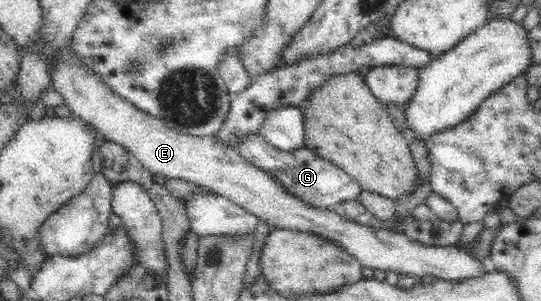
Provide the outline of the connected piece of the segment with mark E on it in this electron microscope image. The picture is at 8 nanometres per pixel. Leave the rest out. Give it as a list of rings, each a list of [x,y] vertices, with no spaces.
[[[69,49],[63,51],[61,57],[62,63],[55,67],[53,73],[53,89],[63,96],[73,115],[99,131],[105,139],[129,150],[152,175],[185,179],[189,183],[207,188],[255,214],[264,230],[297,228],[301,231],[314,231],[341,242],[341,246],[345,246],[363,268],[391,271],[414,278],[431,275],[447,281],[479,279],[485,275],[482,261],[469,254],[462,245],[424,244],[409,239],[404,233],[349,221],[333,213],[332,209],[315,209],[305,205],[287,194],[274,177],[251,165],[237,150],[222,146],[212,136],[195,137],[170,129],[161,119],[150,117],[133,104],[113,95],[96,75],[85,73],[77,59],[69,55]]]

